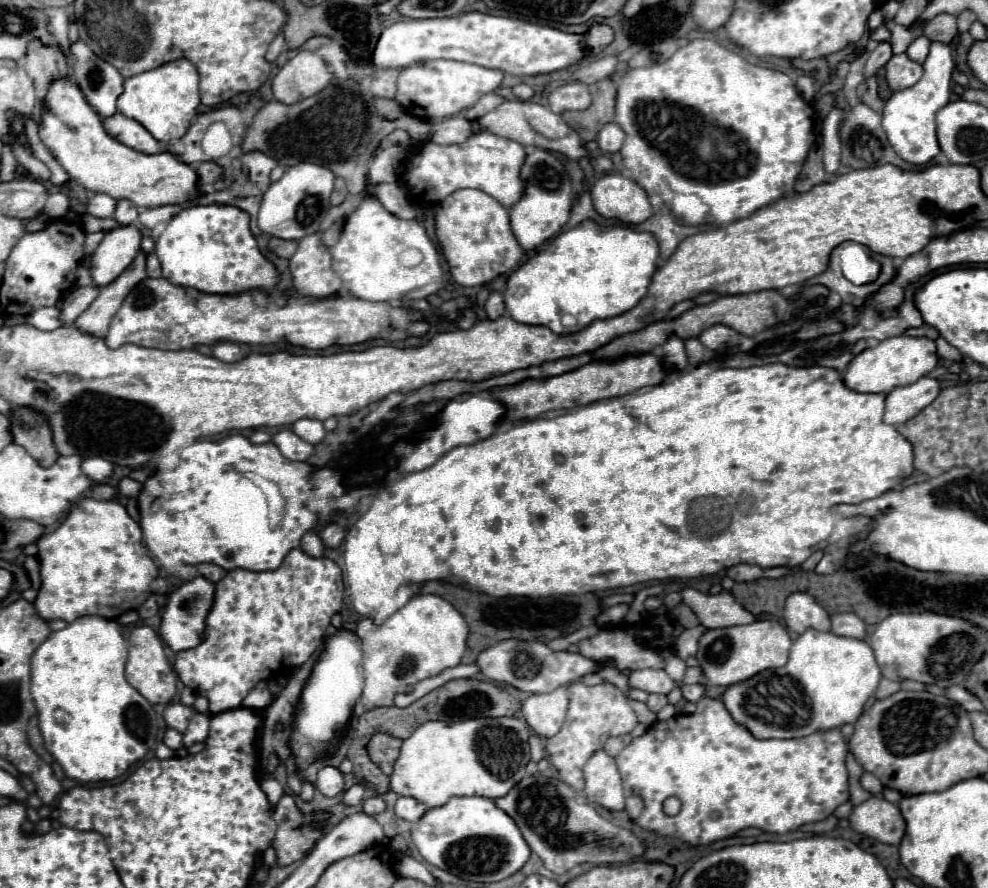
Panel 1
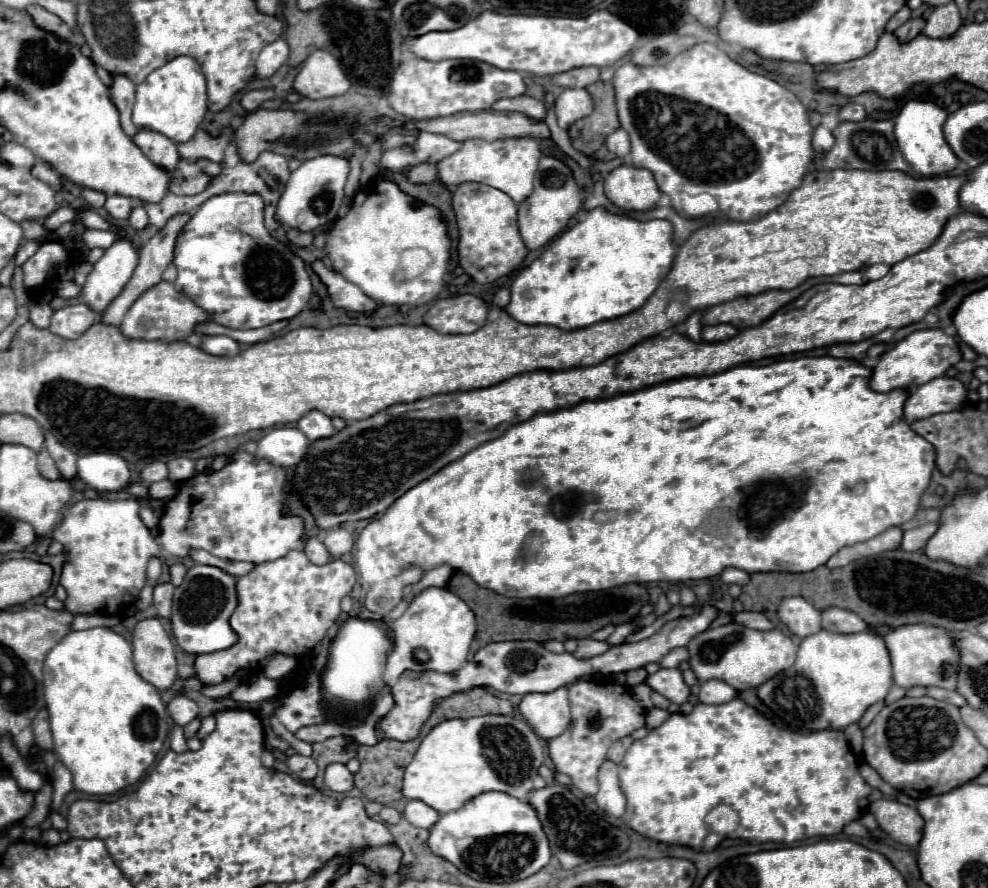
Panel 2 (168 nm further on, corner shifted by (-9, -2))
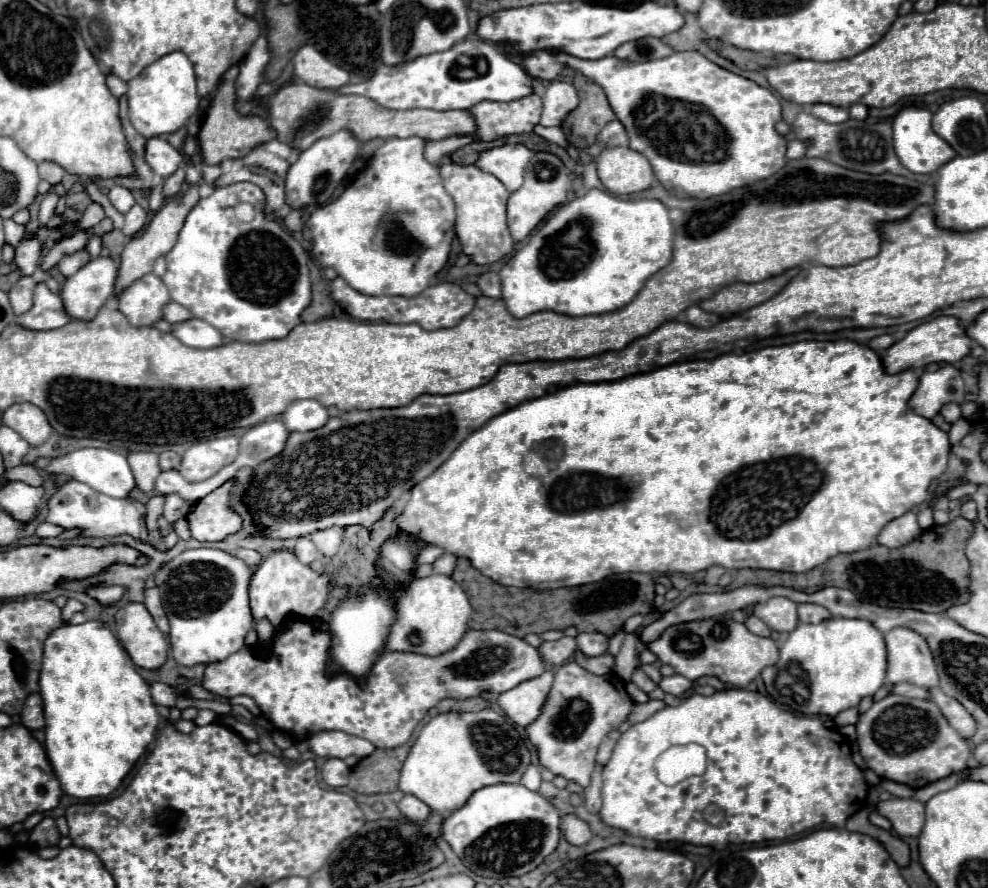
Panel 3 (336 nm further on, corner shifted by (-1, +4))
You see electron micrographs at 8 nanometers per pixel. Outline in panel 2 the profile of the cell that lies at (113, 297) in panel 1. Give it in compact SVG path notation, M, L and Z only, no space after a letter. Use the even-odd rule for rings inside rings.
M188 213L174 215L146 245L140 247L140 251L138 251L140 257L138 257L138 265L136 265L136 269L134 269L134 275L132 275L132 279L126 283L126 287L122 289L122 293L120 293L120 295L110 303L110 307L102 313L102 321L104 321L104 323L120 325L124 313L130 309L130 305L134 303L134 299L138 299L144 291L148 291L150 287L154 287L156 283L162 281L164 269L172 263L172 257L174 257L174 243L176 243L176 237L178 237L178 233L182 231L182 227L188 223L188 219L190 219Z

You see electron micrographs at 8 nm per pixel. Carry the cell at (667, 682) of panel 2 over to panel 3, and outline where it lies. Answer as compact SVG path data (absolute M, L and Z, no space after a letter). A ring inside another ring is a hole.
M670 675L670 677L662 677L662 681L658 683L658 687L664 693L672 693L672 695L680 697L680 695L684 695L692 687L692 681L688 681L682 675Z

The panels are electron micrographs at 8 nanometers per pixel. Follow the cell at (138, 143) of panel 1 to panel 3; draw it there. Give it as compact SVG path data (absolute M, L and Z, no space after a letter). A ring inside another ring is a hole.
M150 137L146 141L144 161L152 167L154 173L158 173L162 177L170 177L182 163L182 159L184 159L184 155L180 151L176 151L164 137Z

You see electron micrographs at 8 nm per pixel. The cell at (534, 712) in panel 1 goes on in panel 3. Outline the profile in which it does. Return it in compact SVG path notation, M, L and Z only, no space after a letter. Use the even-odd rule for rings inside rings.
M546 671L536 679L524 681L514 689L500 693L498 705L516 725L526 727L538 719L538 713L542 713L542 705L546 703L552 683L554 683L554 673Z

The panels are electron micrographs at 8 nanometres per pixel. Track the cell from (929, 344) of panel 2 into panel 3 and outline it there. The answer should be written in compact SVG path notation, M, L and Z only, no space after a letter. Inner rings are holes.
M934 317L932 321L920 323L906 333L904 339L894 343L882 355L882 365L886 373L900 373L906 369L922 369L928 363L954 363L970 353L972 339L964 333L964 327L954 317Z

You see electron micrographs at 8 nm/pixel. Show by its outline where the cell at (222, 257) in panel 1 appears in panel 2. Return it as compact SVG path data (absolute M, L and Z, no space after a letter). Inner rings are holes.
M224 193L224 195L216 195L216 197L210 197L194 215L192 219L186 223L186 227L182 229L182 233L178 235L176 239L176 251L174 251L174 265L178 269L178 277L174 281L176 285L176 291L184 293L186 297L190 297L198 307L202 307L208 315L210 321L218 323L218 325L224 325L224 327L230 327L230 329L258 329L258 327L266 327L270 323L276 323L276 321L290 321L294 319L310 301L312 297L312 281L310 281L310 275L306 271L306 265L304 261L292 253L292 249L284 243L280 243L278 239L274 239L268 229L264 227L264 201L260 195L256 193Z

